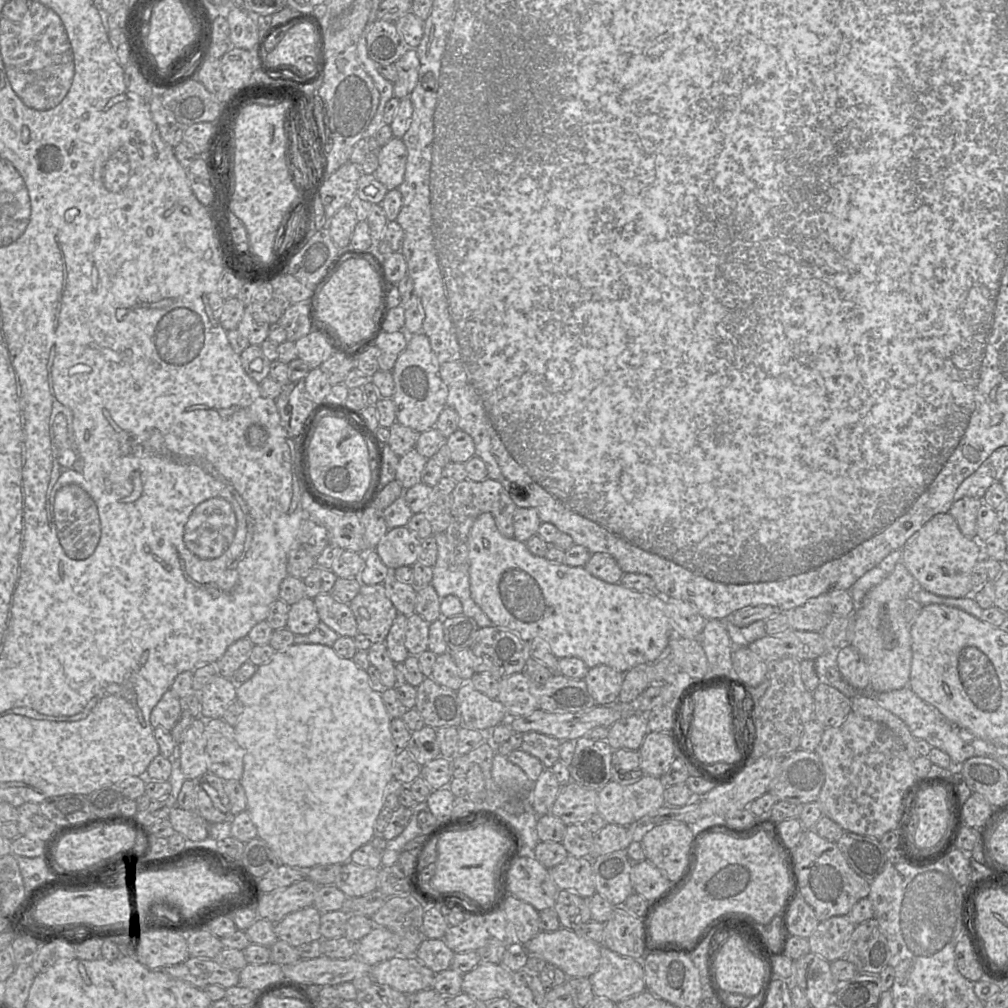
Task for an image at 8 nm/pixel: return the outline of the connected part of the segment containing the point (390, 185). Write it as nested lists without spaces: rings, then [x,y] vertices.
[[[393,137],[378,150],[378,167],[374,172],[376,179],[387,190],[398,189],[404,179],[407,149],[402,139]]]

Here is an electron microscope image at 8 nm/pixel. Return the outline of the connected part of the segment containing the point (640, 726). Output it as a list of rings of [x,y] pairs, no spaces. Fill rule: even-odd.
[[[633,713],[609,727],[606,741],[614,750],[639,750],[649,731],[647,714]]]

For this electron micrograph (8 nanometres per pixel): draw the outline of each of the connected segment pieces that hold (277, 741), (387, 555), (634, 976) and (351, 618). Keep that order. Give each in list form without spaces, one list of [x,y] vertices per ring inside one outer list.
[[[314,643],[292,644],[275,651],[269,662],[258,666],[250,679],[236,686],[236,701],[242,705],[240,719],[234,727],[236,739],[244,750],[240,783],[246,795],[246,811],[257,829],[258,838],[268,845],[280,864],[290,867],[311,869],[321,865],[343,865],[350,861],[353,852],[370,843],[375,835],[375,823],[384,808],[387,786],[394,779],[394,759],[399,751],[391,734],[391,717],[381,693],[371,687],[366,670],[359,668],[352,659],[340,657],[330,646]]]
[[[407,526],[388,529],[375,547],[382,562],[390,570],[412,566],[418,561],[421,539]]]
[[[606,946],[601,947],[600,964],[590,981],[595,996],[605,997],[616,1004],[646,990],[642,960],[622,956]]]
[[[322,593],[313,598],[320,621],[339,636],[354,638],[357,622],[349,604],[337,600],[332,593]]]

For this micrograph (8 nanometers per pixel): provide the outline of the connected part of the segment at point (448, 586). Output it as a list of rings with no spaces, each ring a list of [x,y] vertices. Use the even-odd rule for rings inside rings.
[[[434,533],[438,555],[433,568],[431,585],[442,599],[454,595],[461,601],[462,615],[473,618],[480,628],[495,626],[482,609],[474,602],[470,592],[469,555],[468,563],[451,563],[445,533]]]

